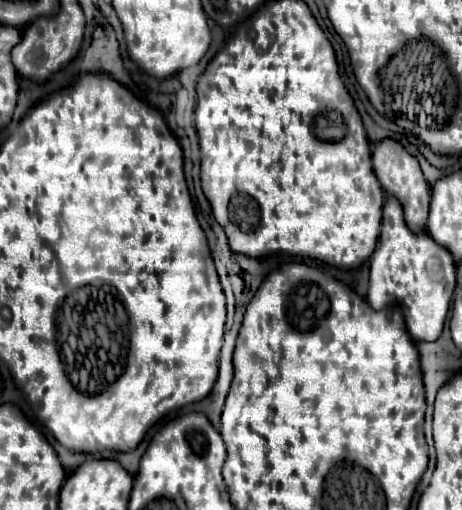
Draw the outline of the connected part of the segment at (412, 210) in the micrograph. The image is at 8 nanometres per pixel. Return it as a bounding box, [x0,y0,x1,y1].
[374,140,430,232]

